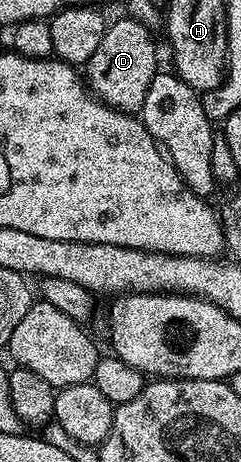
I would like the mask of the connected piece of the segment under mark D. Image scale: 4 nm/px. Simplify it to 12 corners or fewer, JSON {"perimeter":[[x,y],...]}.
{"perimeter":[[108,24],[83,65],[90,91],[140,112],[159,73],[154,32]]}

